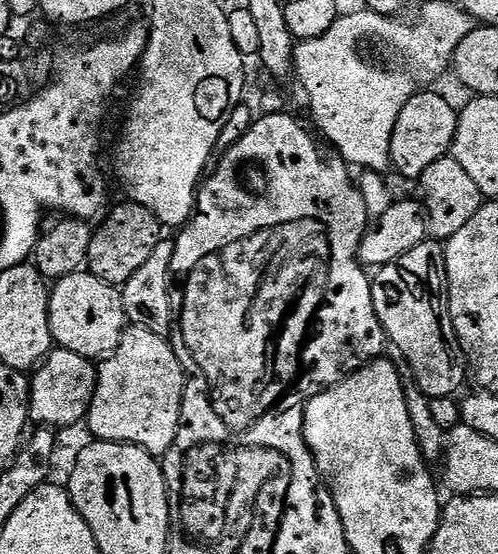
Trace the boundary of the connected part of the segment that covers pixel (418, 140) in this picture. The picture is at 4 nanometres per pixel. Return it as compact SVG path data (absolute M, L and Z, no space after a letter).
M418 92L402 108L398 124L394 124L392 137L392 165L395 173L404 178L418 180L434 160L445 157L451 151L456 135L457 107L452 107L440 94Z

